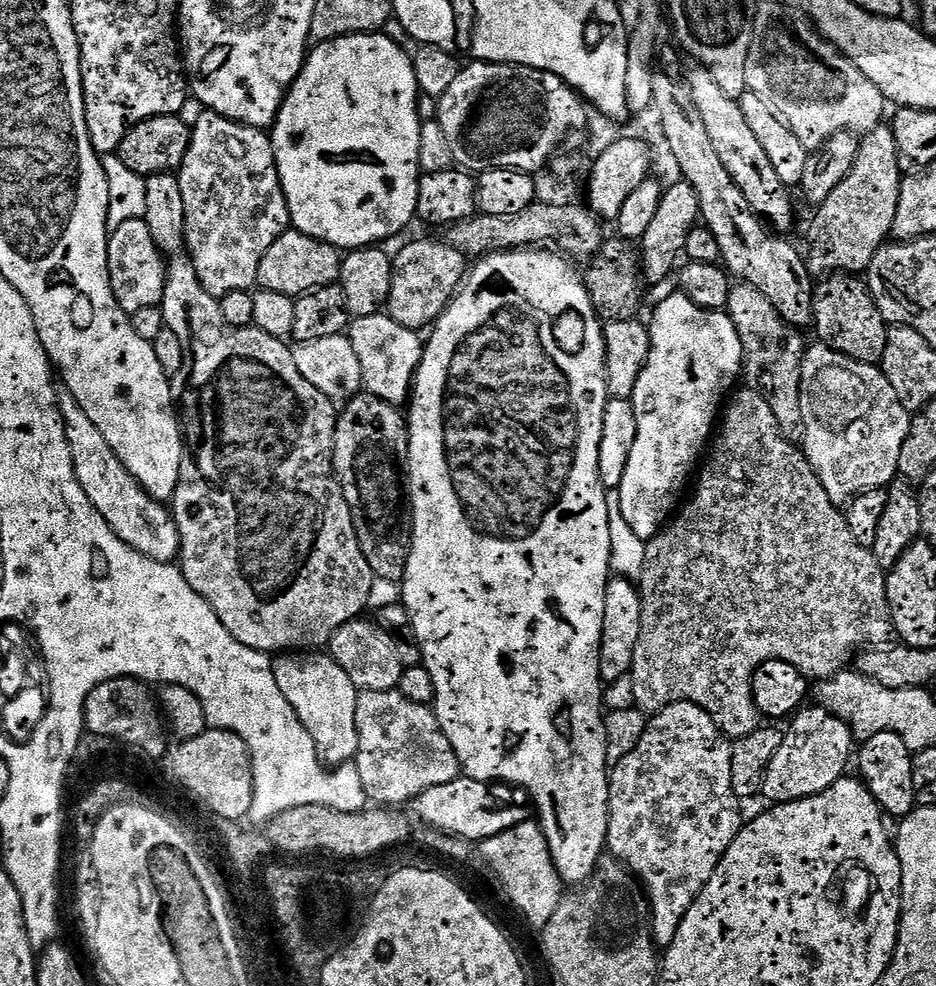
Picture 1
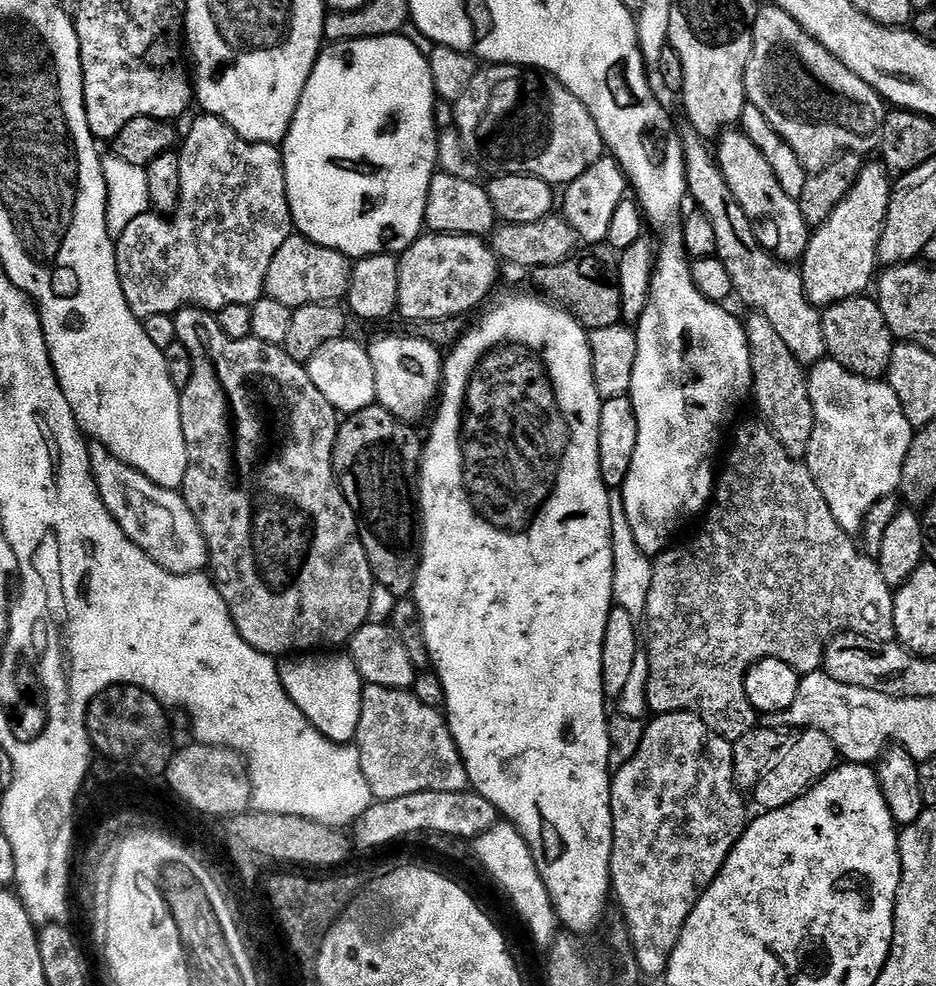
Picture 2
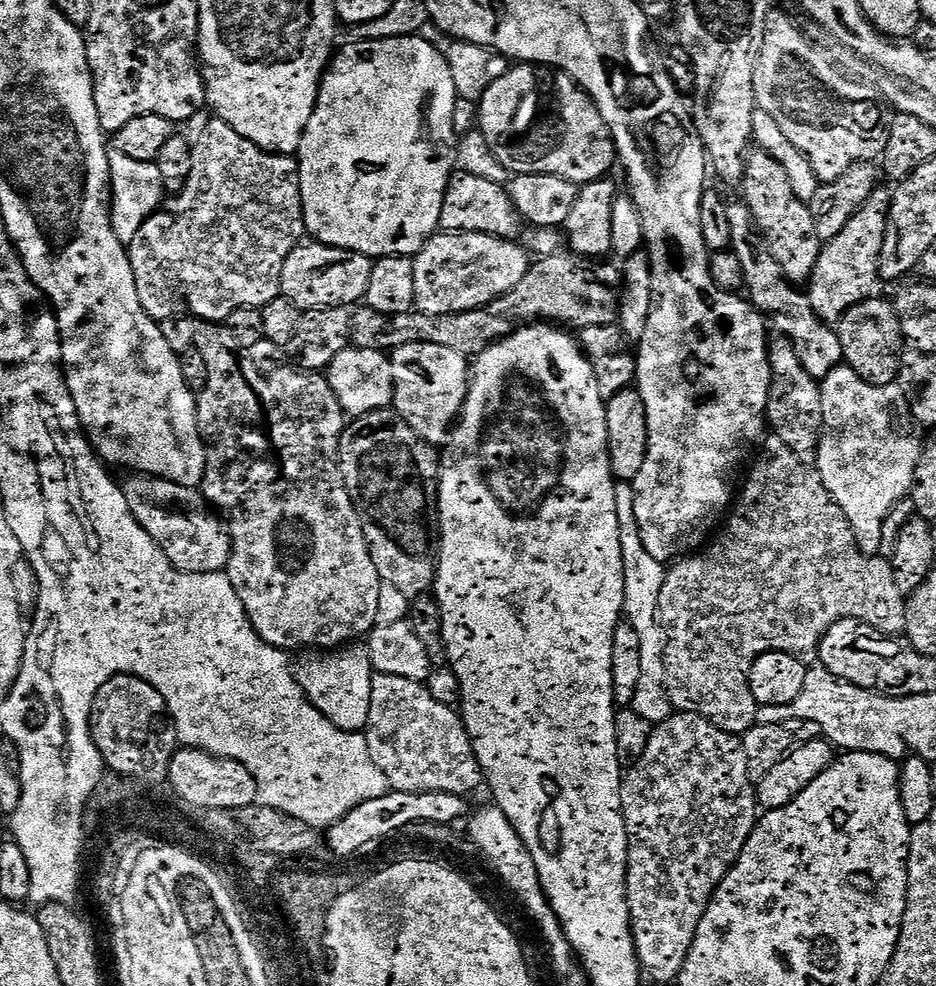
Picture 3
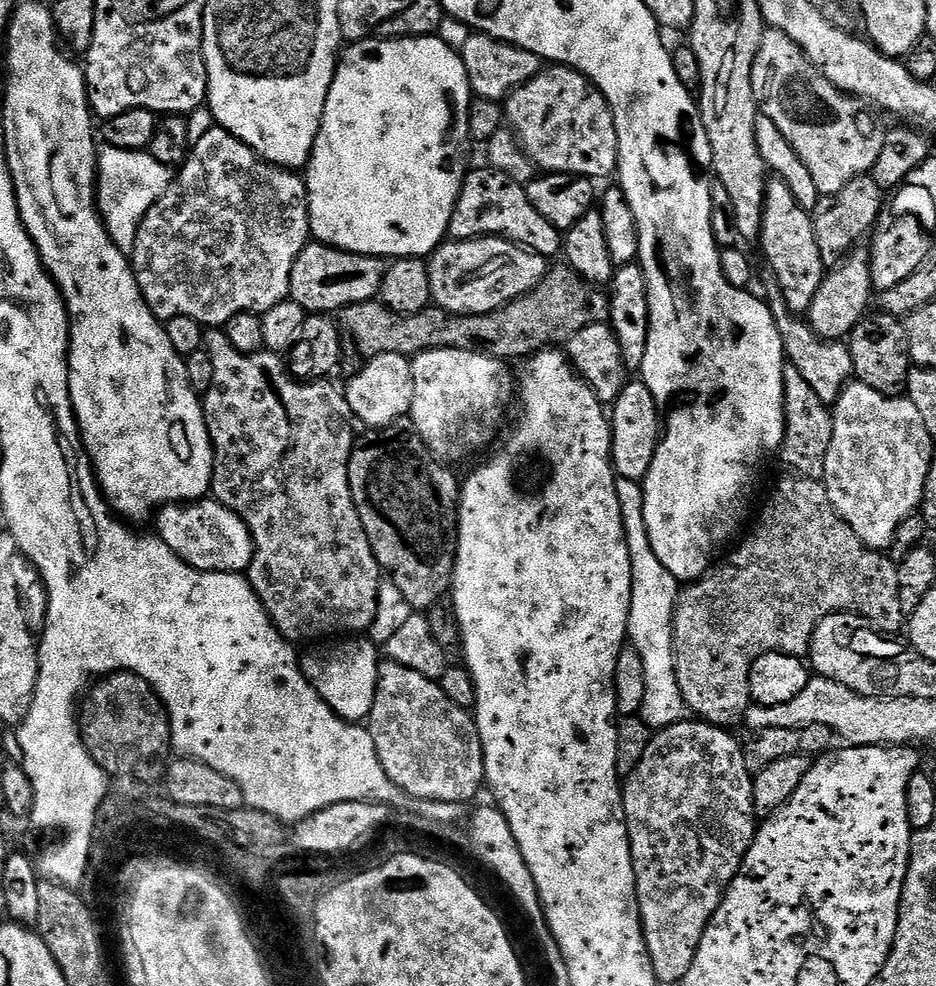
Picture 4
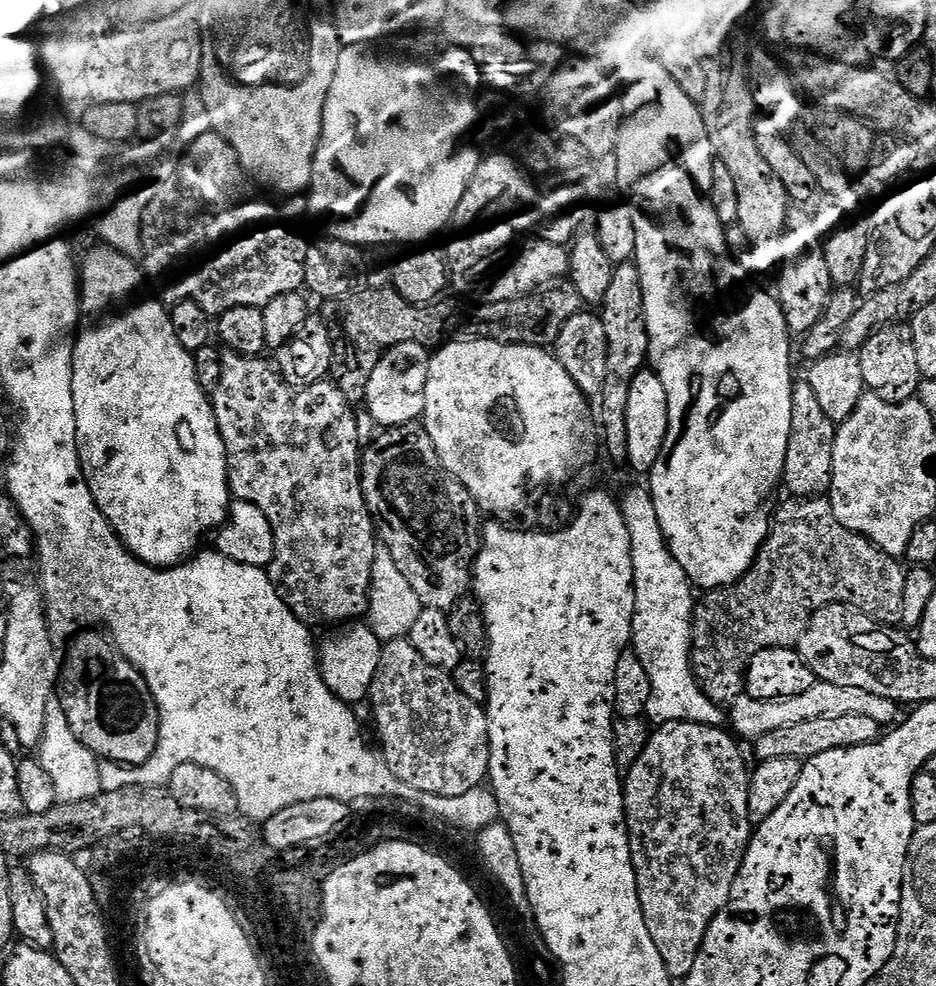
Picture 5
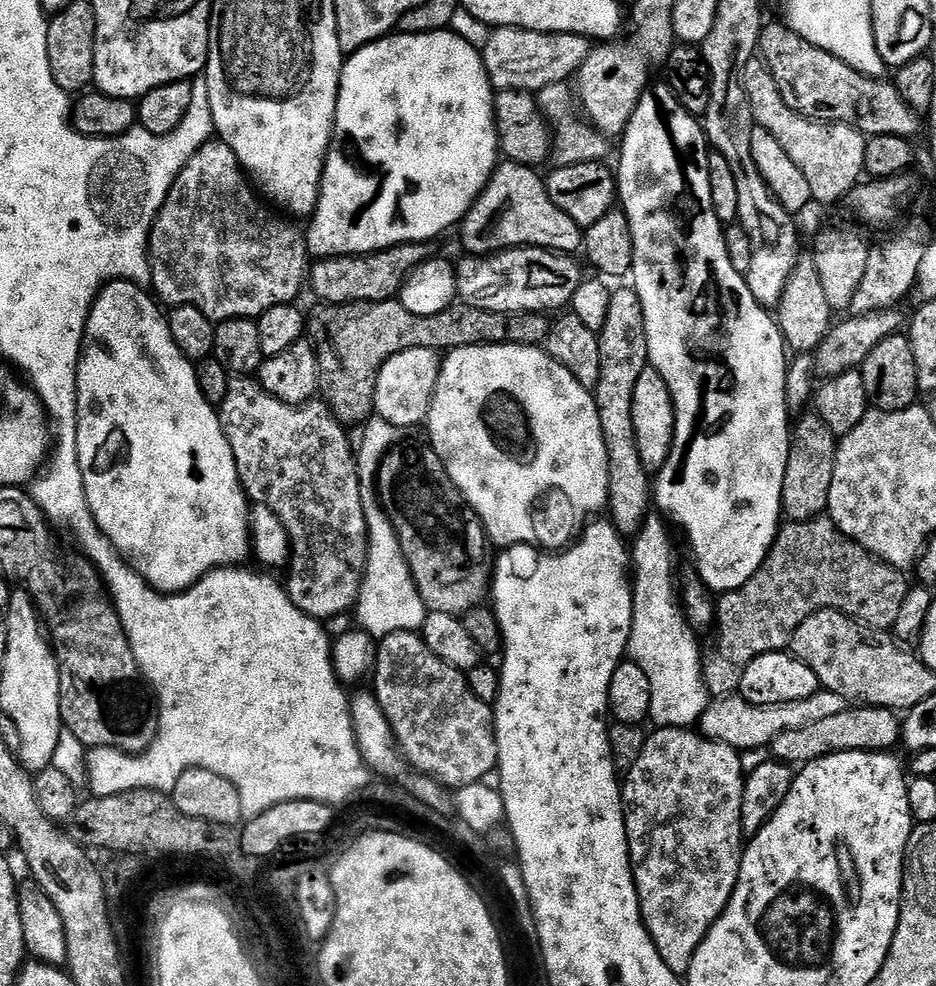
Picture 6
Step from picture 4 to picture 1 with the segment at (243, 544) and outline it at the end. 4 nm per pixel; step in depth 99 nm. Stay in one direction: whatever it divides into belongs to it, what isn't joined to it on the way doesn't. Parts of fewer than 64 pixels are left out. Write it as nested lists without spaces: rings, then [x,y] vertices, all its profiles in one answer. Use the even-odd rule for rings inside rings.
[[[67,390],[61,391],[58,403],[70,458],[74,462],[74,474],[78,478],[82,490],[86,490],[86,498],[90,498],[90,506],[94,506],[94,510],[98,510],[98,514],[102,514],[102,518],[106,518],[106,522],[112,527],[114,534],[118,534],[118,538],[122,538],[122,542],[126,542],[146,558],[157,560],[160,564],[173,563],[180,554],[180,535],[171,511],[161,501],[154,499],[129,474],[124,463],[114,454],[110,442],[106,442],[106,438],[102,438],[102,430],[98,430],[98,426],[94,426],[94,422],[90,422],[90,418],[86,418],[86,410],[82,410],[82,406],[78,406],[74,394],[70,394]]]

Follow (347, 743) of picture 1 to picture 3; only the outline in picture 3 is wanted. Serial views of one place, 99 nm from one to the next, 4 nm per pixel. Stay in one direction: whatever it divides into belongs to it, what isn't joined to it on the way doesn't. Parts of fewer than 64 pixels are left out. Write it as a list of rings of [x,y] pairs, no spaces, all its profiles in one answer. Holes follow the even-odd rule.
[[[360,646],[347,650],[312,650],[304,654],[309,656],[302,657],[294,664],[294,675],[298,686],[304,691],[304,697],[343,732],[360,732],[363,729],[372,693],[372,663],[368,660],[367,651],[363,647],[356,647]]]

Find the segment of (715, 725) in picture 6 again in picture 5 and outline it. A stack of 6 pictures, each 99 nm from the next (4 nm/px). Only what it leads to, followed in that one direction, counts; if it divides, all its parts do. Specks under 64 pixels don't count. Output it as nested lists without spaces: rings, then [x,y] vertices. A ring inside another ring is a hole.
[[[814,682],[810,690],[802,690],[802,694],[794,694],[790,698],[755,700],[747,694],[741,695],[727,709],[726,720],[728,724],[732,723],[731,731],[741,741],[755,742],[758,738],[762,738],[762,734],[770,734],[770,730],[782,730],[782,726],[794,726],[797,722],[811,722],[813,718],[843,718],[845,714],[865,716],[876,724],[888,726],[897,719],[896,712],[898,712],[898,705],[892,700],[878,698],[853,688]]]

